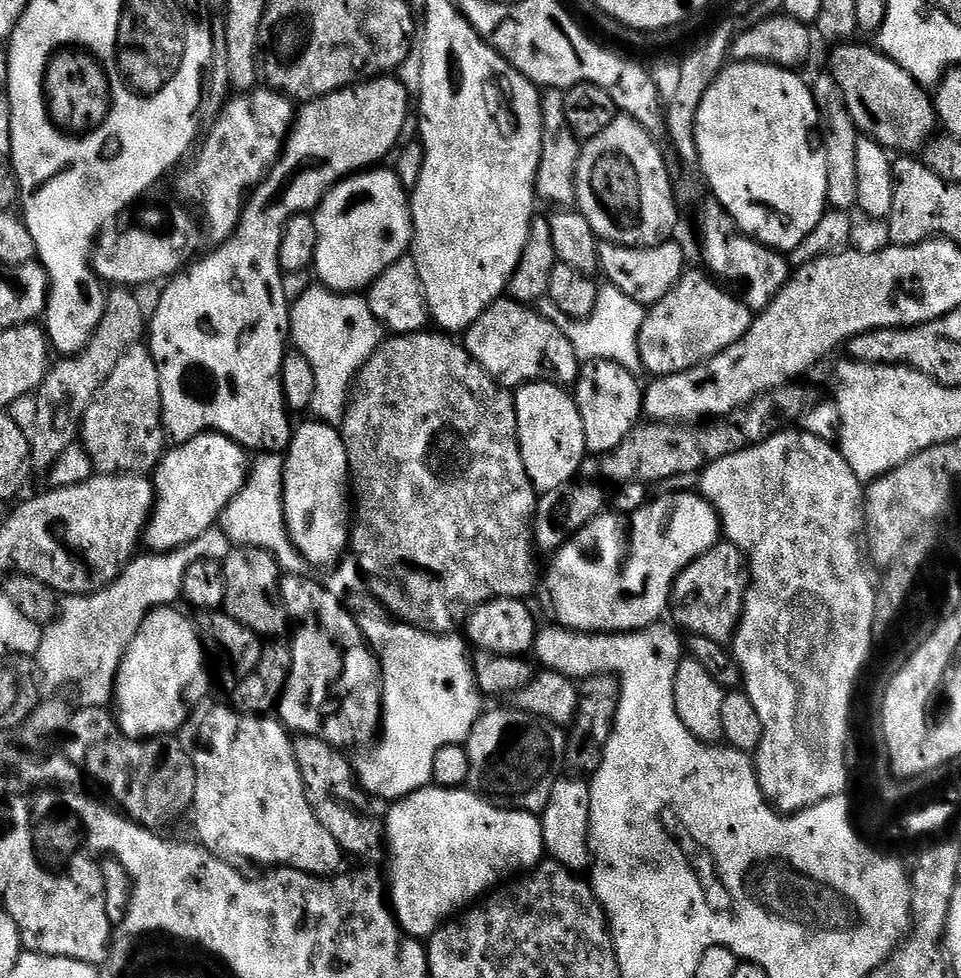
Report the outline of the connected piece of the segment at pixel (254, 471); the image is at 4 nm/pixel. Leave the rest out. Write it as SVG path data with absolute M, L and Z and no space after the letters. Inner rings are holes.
M261 453L255 457L249 469L248 481L231 500L230 506L220 516L220 529L231 543L243 547L265 549L279 562L285 575L303 575L308 568L307 560L289 538L284 514L285 457L281 453Z

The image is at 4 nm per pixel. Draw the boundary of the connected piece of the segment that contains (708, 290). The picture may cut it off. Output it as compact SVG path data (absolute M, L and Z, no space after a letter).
M688 270L666 294L666 298L662 298L647 309L647 316L640 332L640 352L645 373L652 372L651 375L657 377L689 372L694 366L704 364L722 350L734 346L747 334L754 319L752 309L744 303L743 299L736 297L735 300L730 293L723 292L719 286L721 287L707 271Z

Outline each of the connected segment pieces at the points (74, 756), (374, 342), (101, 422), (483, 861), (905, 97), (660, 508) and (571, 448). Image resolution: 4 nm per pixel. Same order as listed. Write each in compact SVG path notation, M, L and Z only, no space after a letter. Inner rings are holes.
M81 707L81 712L73 711L68 718L68 726L63 733L64 748L62 754L74 766L78 766L85 777L97 780L112 795L111 803L129 820L144 828L164 830L168 828L184 811L191 809L195 802L196 772L193 753L184 749L176 738L149 738L136 740L127 736L107 707Z
M315 286L308 288L300 297L290 304L290 340L295 351L301 352L314 366L314 402L310 412L325 424L339 425L344 419L344 411L348 408L350 393L354 387L356 376L365 362L376 353L386 332L374 313L370 310L367 299L360 294L341 294L331 288Z
M139 342L126 350L86 410L79 439L101 476L148 474L159 464L166 451L166 429L160 411L158 366L151 348Z
M429 786L389 807L386 860L388 856L392 863L388 868L392 875L390 907L407 935L431 936L457 910L479 901L505 878L527 873L545 859L537 813L497 806L491 799L468 791Z
M855 42L837 43L831 50L832 68L830 74L836 79L837 86L842 90L842 94L848 103L847 109L852 116L852 121L856 123L857 129L865 137L872 137L880 142L881 146L887 150L897 148L900 154L916 154L933 139L938 128L938 117L936 106L931 95L928 96L925 89L911 76L902 66L894 63L889 56L885 56L879 47L867 48L864 44L854 44Z
M695 491L674 492L664 494L661 500L653 499L644 505L643 508L631 513L630 519L624 514L601 514L592 520L588 525L573 535L568 543L560 547L560 551L551 557L552 565L546 568L546 584L548 580L548 592L552 595L552 604L556 607L556 616L561 625L566 628L572 628L576 632L636 632L640 628L648 628L650 625L657 623L661 619L660 616L669 611L670 601L672 599L672 584L680 577L682 571L687 564L694 562L702 554L706 554L713 546L721 543L722 525L720 523L720 515L717 514L715 508L704 499L703 496Z
M537 382L515 389L514 399L520 453L526 466L528 481L540 494L563 488L565 484L576 479L581 471L580 463L583 462L584 456L589 455L582 414L578 410L573 393L558 384Z

